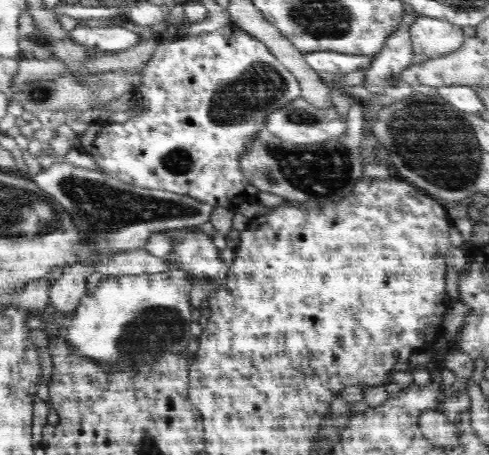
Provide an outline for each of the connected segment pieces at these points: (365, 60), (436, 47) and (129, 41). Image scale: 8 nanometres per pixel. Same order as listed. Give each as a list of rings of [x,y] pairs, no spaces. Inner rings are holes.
[[[328,51],[304,53],[303,56],[306,63],[321,75],[347,74],[354,70],[366,69],[375,60],[375,56],[357,56],[356,54]]]
[[[418,16],[409,30],[414,55],[426,60],[459,50],[466,38],[460,27],[430,16]]]
[[[121,25],[106,28],[90,28],[77,26],[70,32],[70,39],[88,50],[116,52],[127,50],[142,40],[143,36],[131,32]]]

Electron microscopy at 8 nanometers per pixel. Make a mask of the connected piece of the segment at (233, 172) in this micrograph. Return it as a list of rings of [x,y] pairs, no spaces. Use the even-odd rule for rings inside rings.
[[[232,25],[226,26],[216,32],[210,32],[210,34],[200,34],[200,36],[190,35],[189,37],[177,40],[173,39],[170,35],[163,37],[163,42],[156,48],[152,58],[148,60],[148,64],[143,68],[143,73],[142,86],[134,92],[136,106],[137,108],[141,108],[141,113],[135,117],[131,117],[124,123],[100,121],[91,123],[87,130],[77,137],[76,149],[94,157],[96,163],[98,163],[98,167],[100,167],[98,171],[124,182],[141,187],[169,190],[176,194],[185,194],[192,198],[197,198],[202,202],[207,202],[214,207],[224,206],[234,209],[240,206],[240,204],[244,204],[244,202],[248,202],[248,204],[258,203],[258,199],[256,198],[258,190],[244,176],[243,171],[239,167],[239,159],[247,152],[248,144],[256,140],[256,136],[264,128],[268,116],[274,110],[286,106],[292,100],[296,100],[301,96],[301,87],[295,75],[282,65],[260,40]]]

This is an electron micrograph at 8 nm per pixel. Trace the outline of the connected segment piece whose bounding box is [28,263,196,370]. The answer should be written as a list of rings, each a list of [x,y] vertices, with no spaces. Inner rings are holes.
[[[170,263],[170,270],[160,274],[103,278],[93,289],[93,294],[84,294],[73,315],[62,315],[60,311],[54,311],[54,305],[50,303],[38,315],[31,311],[28,313],[30,317],[35,316],[47,322],[45,332],[49,340],[65,340],[78,356],[93,360],[98,366],[109,366],[111,370],[124,370],[128,366],[138,370],[144,364],[152,364],[160,354],[181,354],[186,351],[188,342],[193,338],[190,326],[196,317],[196,310],[190,304],[191,286],[192,280],[187,272]]]

